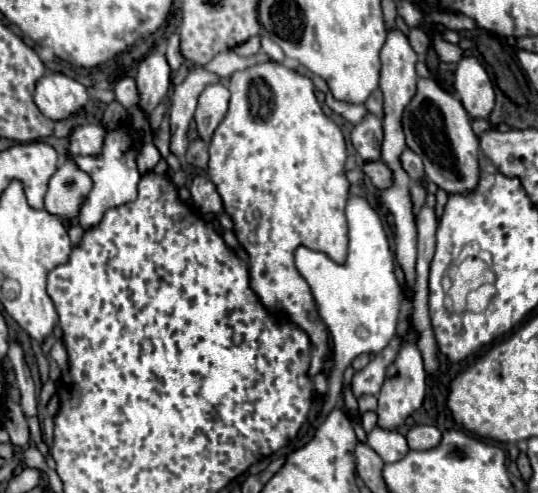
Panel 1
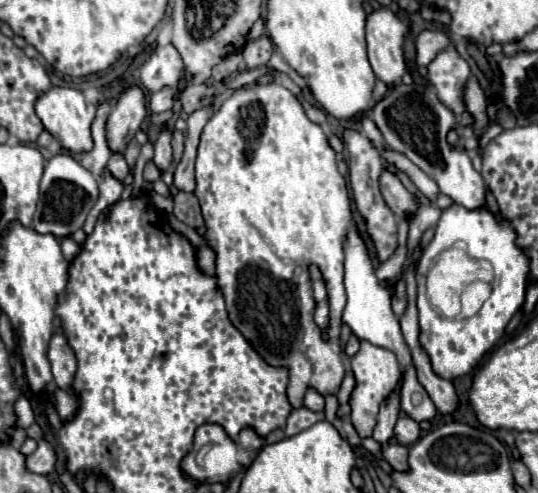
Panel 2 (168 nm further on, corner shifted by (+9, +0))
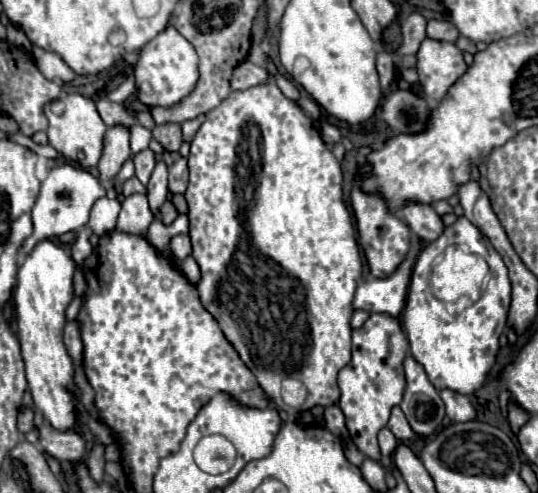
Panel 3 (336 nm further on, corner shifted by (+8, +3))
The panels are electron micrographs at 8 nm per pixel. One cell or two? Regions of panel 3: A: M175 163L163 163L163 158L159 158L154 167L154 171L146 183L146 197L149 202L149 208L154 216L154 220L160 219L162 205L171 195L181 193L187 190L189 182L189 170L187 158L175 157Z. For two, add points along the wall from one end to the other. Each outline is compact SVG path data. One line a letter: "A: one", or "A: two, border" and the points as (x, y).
A: two, border (169, 163), (167, 168), (167, 190), (171, 194)

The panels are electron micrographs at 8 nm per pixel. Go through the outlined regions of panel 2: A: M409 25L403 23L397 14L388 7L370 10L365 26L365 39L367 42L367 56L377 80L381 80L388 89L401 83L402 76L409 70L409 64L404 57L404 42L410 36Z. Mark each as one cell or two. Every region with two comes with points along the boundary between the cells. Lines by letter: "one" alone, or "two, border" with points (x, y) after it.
A: one

